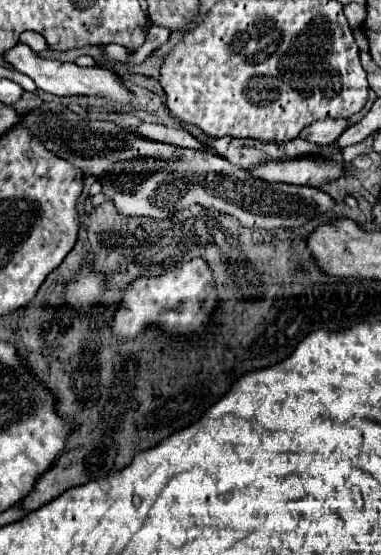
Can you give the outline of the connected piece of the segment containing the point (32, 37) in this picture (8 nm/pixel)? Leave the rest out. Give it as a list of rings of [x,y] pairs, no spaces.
[[[24,31],[24,33],[20,35],[18,43],[24,43],[24,45],[28,45],[28,47],[30,47],[34,53],[40,53],[40,51],[48,49],[48,47],[46,47],[46,41],[44,41],[44,37],[40,37],[40,33],[36,33],[36,31]]]

